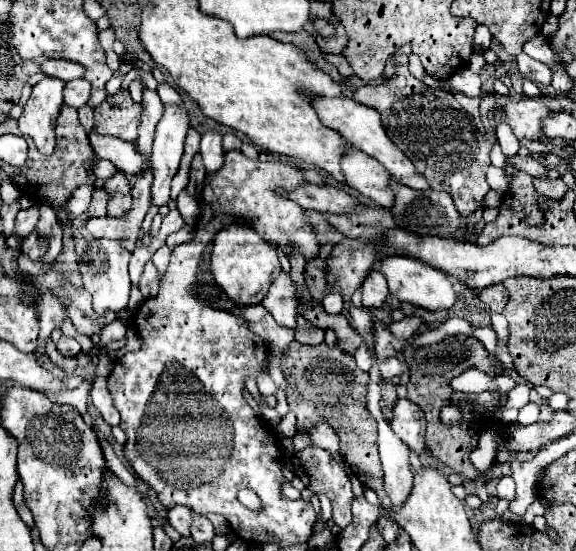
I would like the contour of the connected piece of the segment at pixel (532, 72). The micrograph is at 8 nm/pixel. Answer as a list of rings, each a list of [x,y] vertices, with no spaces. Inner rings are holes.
[[[519,54],[517,56],[517,66],[519,66],[519,72],[523,74],[523,78],[527,78],[535,84],[541,84],[541,86],[551,84],[551,70],[549,70],[547,64],[537,62],[537,60],[529,58],[527,54]]]

